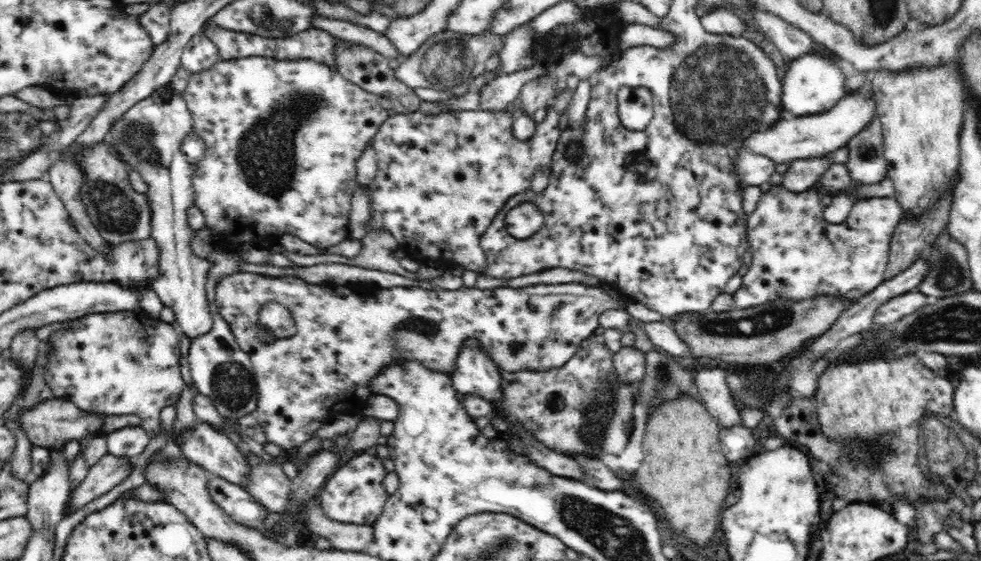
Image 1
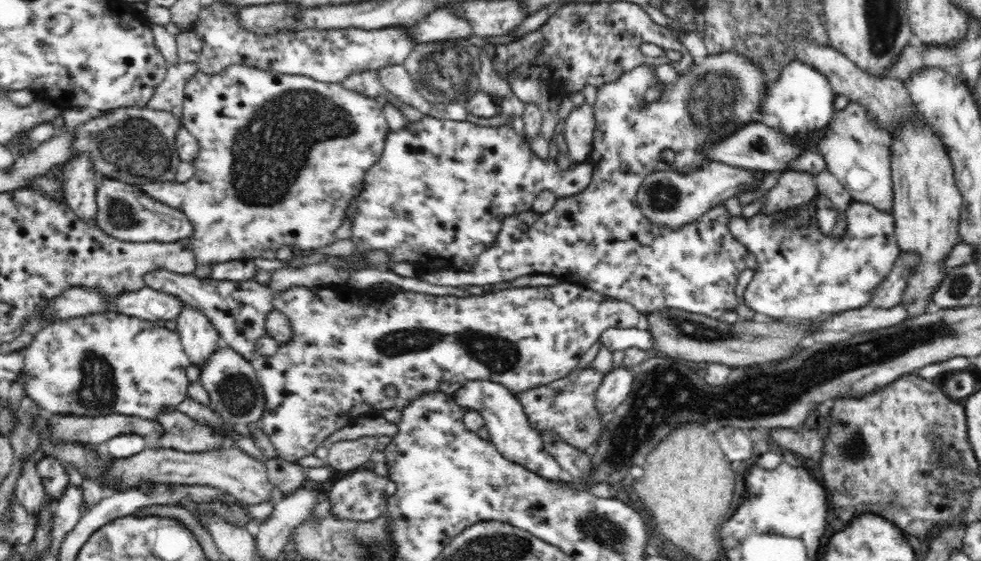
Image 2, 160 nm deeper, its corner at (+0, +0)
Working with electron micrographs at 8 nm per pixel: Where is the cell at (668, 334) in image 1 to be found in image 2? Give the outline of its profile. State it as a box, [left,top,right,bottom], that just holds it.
[599,328,654,353]

